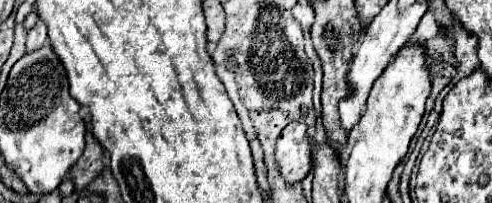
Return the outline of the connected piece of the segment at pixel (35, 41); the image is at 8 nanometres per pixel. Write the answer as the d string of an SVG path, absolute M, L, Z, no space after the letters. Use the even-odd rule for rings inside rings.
M42 21L36 23L34 29L28 31L28 39L26 39L26 51L32 51L32 49L38 49L42 47L46 41L46 25Z

